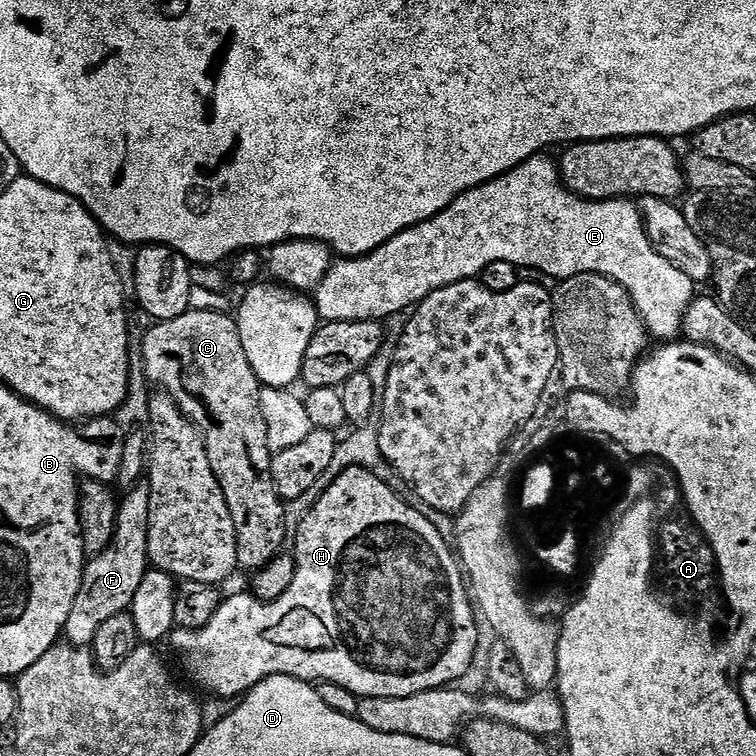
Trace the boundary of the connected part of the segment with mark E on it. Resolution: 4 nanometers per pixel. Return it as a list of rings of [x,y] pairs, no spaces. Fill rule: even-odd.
[[[531,156],[514,170],[462,193],[446,210],[390,238],[390,242],[378,246],[369,256],[337,259],[314,293],[319,319],[384,322],[390,315],[415,309],[434,290],[479,277],[479,272],[486,271],[491,264],[513,264],[516,268],[533,268],[544,276],[553,276],[556,282],[578,274],[598,274],[617,280],[630,294],[642,322],[648,327],[649,337],[657,336],[660,342],[675,341],[684,327],[686,310],[697,295],[697,285],[654,250],[640,209],[631,199],[581,200],[560,181],[557,161],[546,157]]]

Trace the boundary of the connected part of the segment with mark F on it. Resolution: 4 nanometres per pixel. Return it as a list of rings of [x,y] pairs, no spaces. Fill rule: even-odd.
[[[136,482],[123,493],[124,496],[119,497],[114,538],[110,538],[110,546],[106,546],[102,554],[91,557],[85,563],[80,593],[78,598],[74,598],[74,606],[70,606],[70,618],[63,631],[67,643],[73,646],[91,645],[94,634],[98,634],[100,627],[109,618],[131,609],[134,594],[138,594],[138,585],[150,571],[148,531],[151,493],[152,488],[149,484]]]

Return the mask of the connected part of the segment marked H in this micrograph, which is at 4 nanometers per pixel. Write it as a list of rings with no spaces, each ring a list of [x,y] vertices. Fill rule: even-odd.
[[[348,468],[338,477],[328,489],[321,494],[318,502],[310,510],[309,514],[303,522],[296,536],[296,573],[294,574],[294,582],[290,582],[290,590],[286,590],[286,594],[282,594],[282,598],[278,598],[269,604],[263,604],[262,601],[256,599],[251,594],[245,596],[232,596],[221,603],[218,614],[214,614],[214,618],[210,618],[210,622],[206,622],[206,626],[202,626],[198,630],[186,630],[185,628],[176,628],[170,637],[170,645],[174,651],[180,655],[180,664],[184,667],[184,672],[197,684],[200,688],[205,688],[206,693],[213,697],[235,697],[240,698],[252,691],[254,686],[258,686],[268,676],[292,676],[296,680],[307,680],[309,682],[319,682],[325,684],[326,682],[334,682],[338,686],[346,686],[346,690],[350,690],[354,695],[369,696],[370,698],[406,698],[410,694],[422,694],[422,690],[434,690],[435,688],[447,688],[455,685],[461,678],[462,674],[466,674],[466,670],[470,670],[472,660],[475,658],[478,651],[476,643],[480,640],[480,632],[476,629],[476,620],[478,624],[478,612],[474,607],[473,601],[470,599],[470,589],[466,583],[466,577],[462,571],[461,565],[458,563],[457,557],[454,555],[453,549],[444,541],[444,536],[423,516],[425,513],[419,507],[407,504],[402,498],[398,498],[398,494],[394,494],[394,490],[390,490],[390,486],[386,486],[386,482],[382,482],[378,477],[366,468]]]

